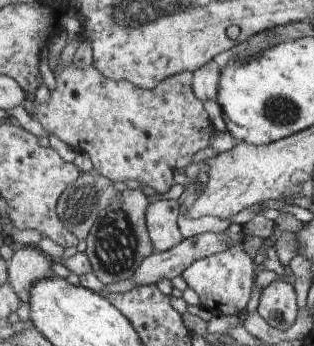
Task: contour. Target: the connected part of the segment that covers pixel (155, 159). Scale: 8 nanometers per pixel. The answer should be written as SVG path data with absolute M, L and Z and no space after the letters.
M57 61L53 76L56 86L51 91L52 98L48 104L28 97L32 99L29 116L37 120L48 135L56 136L76 153L86 152L95 172L113 182L138 180L157 193L167 193L177 182L171 170L186 169L194 162L194 156L213 142L216 131L202 100L194 92L192 71L168 77L152 90L136 86L128 80L110 80L94 66L80 69L72 63L62 66Z

